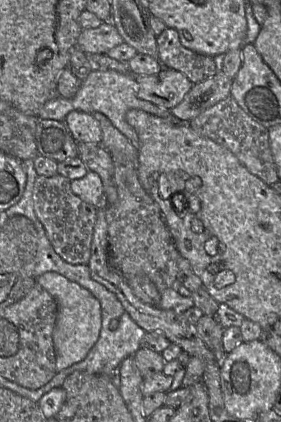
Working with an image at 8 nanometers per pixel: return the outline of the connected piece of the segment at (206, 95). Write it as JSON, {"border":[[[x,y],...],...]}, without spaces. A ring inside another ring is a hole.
{"border":[[[218,71],[213,77],[193,84],[184,99],[170,109],[171,114],[180,120],[190,121],[230,97],[232,80],[224,71]]]}

